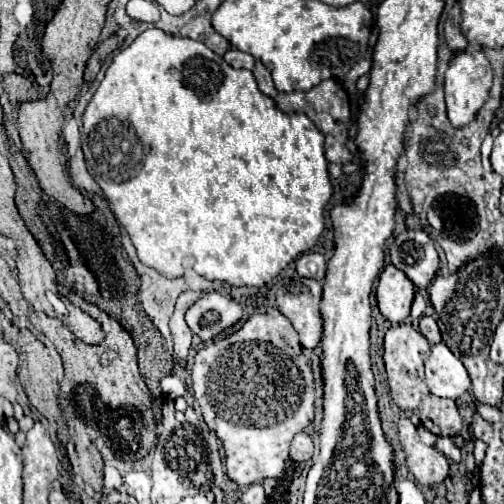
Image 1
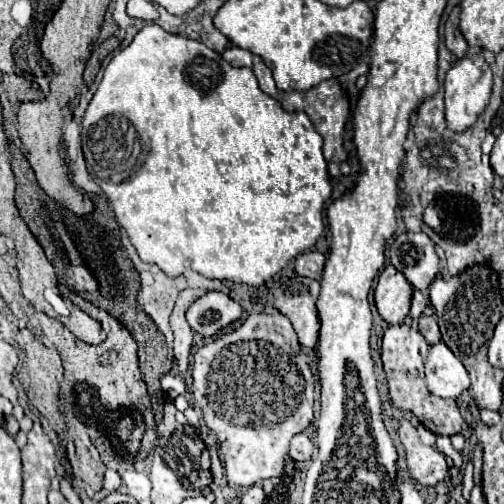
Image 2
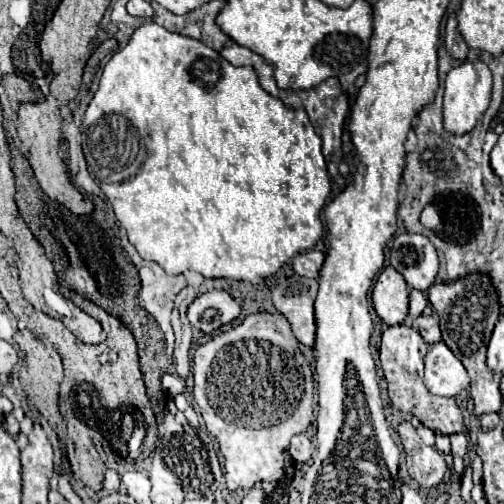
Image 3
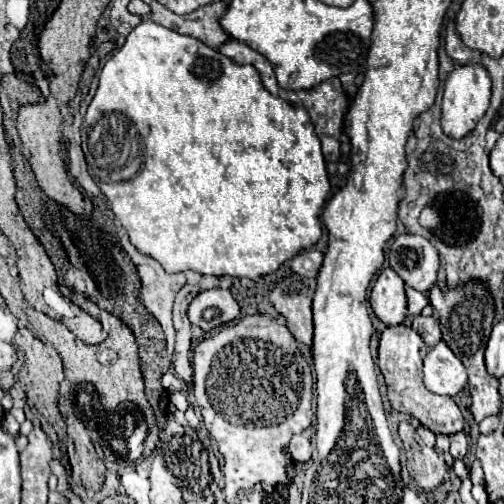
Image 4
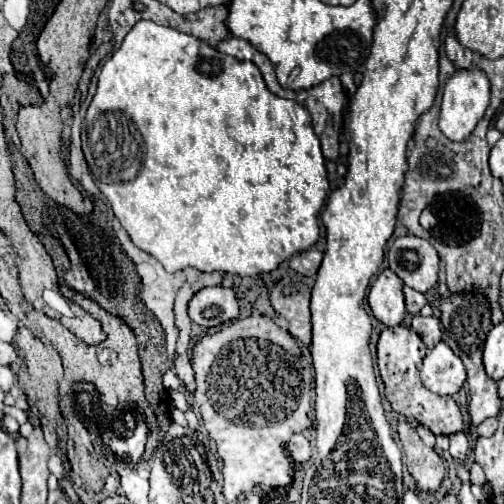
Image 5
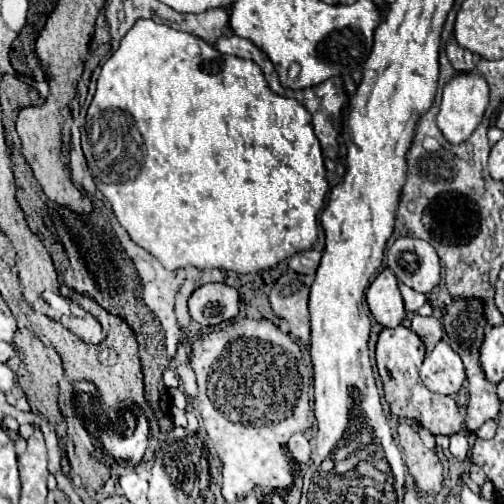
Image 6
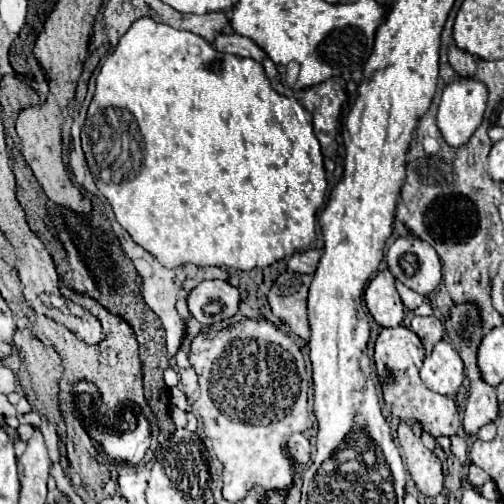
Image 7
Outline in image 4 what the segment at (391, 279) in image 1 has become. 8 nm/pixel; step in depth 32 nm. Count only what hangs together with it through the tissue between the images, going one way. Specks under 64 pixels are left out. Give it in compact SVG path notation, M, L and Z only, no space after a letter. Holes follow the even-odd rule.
M390 266L384 268L376 278L374 288L370 292L370 304L374 314L386 326L396 326L404 322L408 314L406 284Z

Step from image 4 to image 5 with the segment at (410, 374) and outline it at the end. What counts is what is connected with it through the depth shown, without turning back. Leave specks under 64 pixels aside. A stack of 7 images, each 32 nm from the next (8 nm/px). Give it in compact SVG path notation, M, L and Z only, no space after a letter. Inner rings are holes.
M400 324L386 328L378 340L378 368L386 384L386 400L392 404L392 410L410 418L416 418L432 434L456 434L462 432L464 418L460 408L450 396L440 396L430 390L420 380L420 364L426 356L426 344L412 332L412 328Z

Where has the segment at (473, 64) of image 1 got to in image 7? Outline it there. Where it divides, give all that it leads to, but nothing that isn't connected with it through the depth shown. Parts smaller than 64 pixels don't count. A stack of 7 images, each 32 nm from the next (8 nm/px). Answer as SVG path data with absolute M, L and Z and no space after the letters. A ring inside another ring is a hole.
M474 76L458 78L444 88L438 108L438 128L450 146L462 146L480 126L488 88Z

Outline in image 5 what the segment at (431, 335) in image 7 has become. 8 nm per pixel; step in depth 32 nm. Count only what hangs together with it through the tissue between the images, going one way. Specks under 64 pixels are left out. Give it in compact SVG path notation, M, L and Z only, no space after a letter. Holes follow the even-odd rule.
M414 316L412 320L412 330L424 340L424 344L428 348L434 348L440 340L442 340L442 330L440 330L440 320L430 316L430 318L424 318L424 316Z

